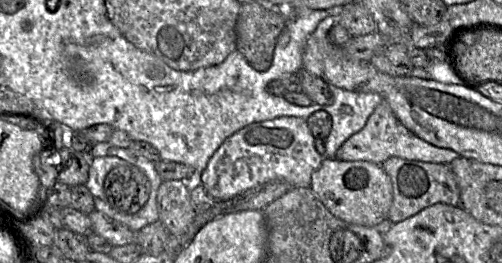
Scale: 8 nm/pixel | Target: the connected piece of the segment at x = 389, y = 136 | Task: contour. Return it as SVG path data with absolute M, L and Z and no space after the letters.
M382 100L368 118L363 129L346 140L337 150L334 158L341 161L366 161L374 164L382 164L389 158L449 164L459 157L461 156L452 150L433 146L417 137L401 124L389 104Z

